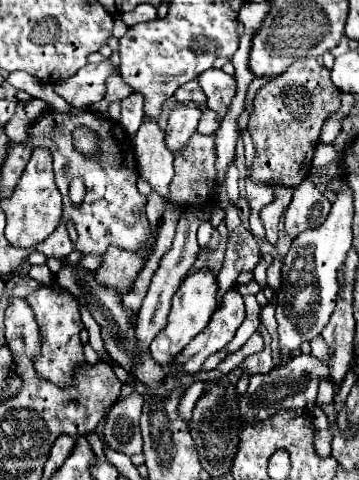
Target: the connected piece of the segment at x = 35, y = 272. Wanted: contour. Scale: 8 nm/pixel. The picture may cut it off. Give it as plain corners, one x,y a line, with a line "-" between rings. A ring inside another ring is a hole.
33,265
29,269
29,277
35,279
37,283
41,283
41,285
57,285
55,283
55,275
49,271
47,265

